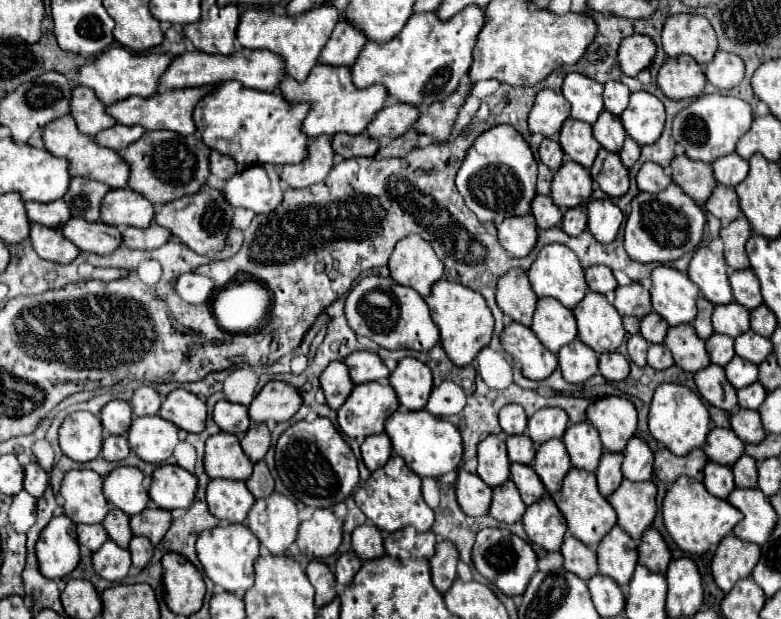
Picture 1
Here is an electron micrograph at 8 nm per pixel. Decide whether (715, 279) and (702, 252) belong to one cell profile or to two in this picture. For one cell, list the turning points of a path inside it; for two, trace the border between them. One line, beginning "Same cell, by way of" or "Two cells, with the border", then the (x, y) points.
Same cell, by way of (701, 269)

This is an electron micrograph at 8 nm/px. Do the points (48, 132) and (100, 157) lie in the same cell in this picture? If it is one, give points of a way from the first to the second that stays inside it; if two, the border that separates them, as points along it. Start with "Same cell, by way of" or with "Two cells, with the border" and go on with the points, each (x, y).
Same cell, by way of (77, 146)

